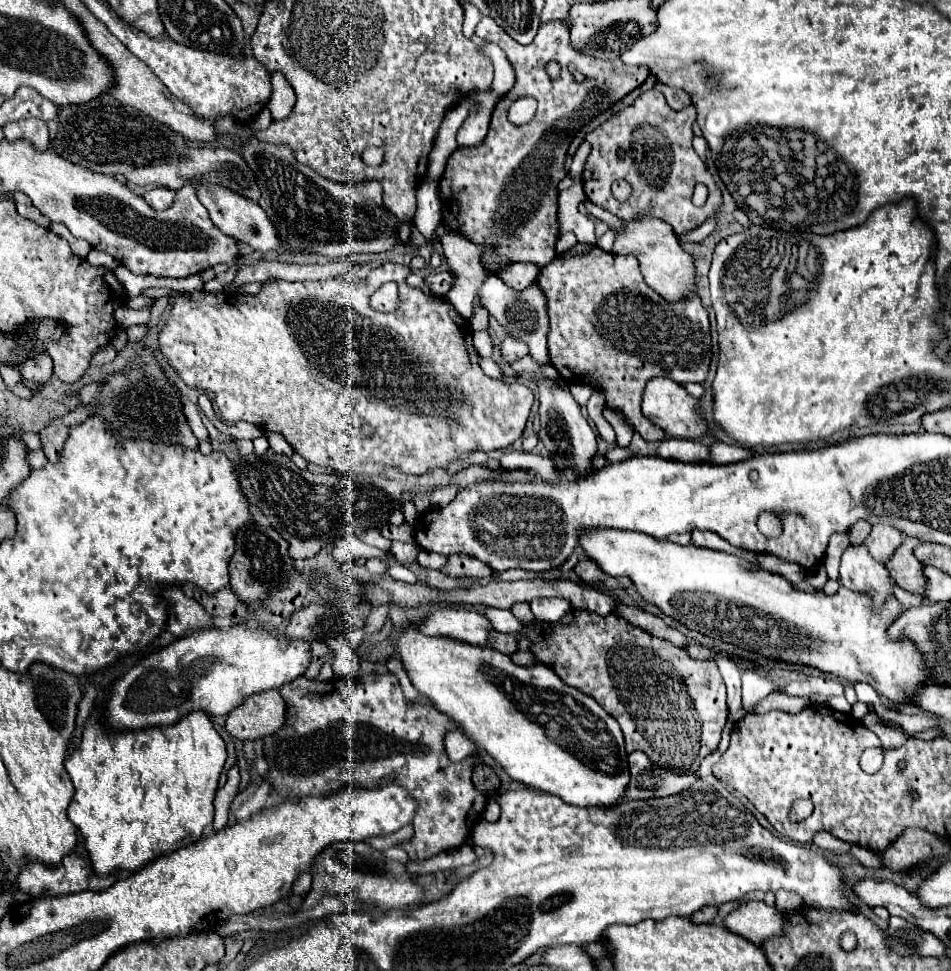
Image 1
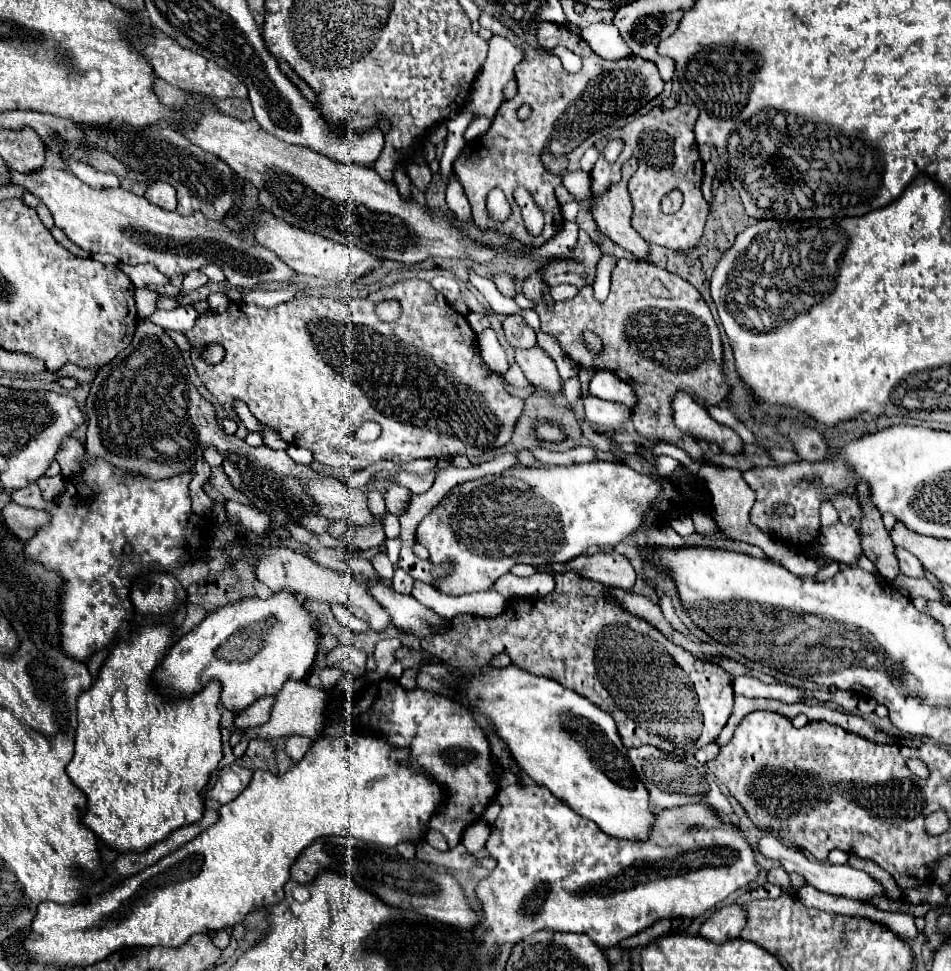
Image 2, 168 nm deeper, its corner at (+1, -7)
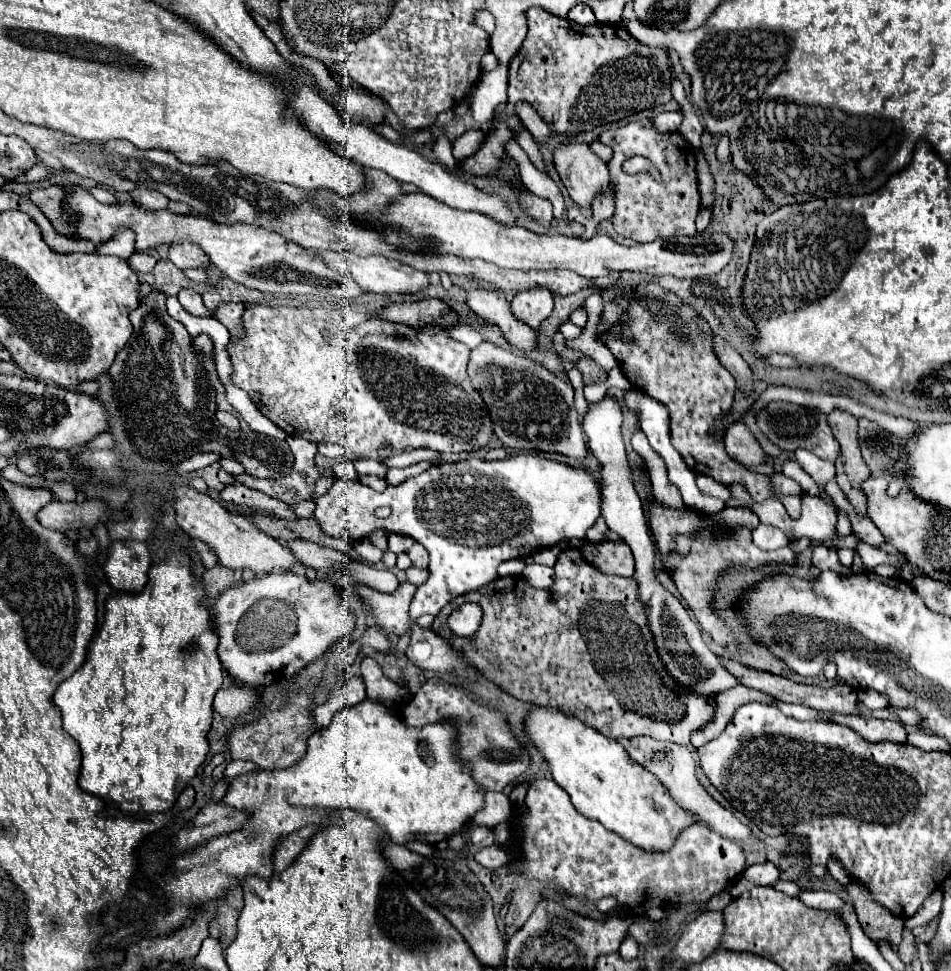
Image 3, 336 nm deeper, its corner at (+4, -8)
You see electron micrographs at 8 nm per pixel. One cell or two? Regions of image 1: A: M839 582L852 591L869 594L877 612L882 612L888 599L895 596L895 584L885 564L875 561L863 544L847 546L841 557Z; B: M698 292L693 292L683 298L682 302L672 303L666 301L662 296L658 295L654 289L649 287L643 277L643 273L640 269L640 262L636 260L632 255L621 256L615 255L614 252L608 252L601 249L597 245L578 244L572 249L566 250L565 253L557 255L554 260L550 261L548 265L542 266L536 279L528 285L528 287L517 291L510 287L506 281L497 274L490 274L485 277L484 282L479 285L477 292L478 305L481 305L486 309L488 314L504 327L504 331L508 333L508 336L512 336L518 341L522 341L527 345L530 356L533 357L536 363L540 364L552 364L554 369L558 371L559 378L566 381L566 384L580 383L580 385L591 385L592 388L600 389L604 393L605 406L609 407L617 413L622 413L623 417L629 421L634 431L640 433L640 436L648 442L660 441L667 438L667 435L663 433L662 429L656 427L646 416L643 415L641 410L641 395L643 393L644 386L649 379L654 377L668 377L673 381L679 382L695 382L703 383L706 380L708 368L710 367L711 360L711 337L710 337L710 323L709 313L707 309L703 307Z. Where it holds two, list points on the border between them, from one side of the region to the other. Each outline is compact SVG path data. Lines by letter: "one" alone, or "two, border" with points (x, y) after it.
A: one
B: two, border (534, 280), (542, 289), (546, 299), (549, 323), (546, 346), (550, 363)

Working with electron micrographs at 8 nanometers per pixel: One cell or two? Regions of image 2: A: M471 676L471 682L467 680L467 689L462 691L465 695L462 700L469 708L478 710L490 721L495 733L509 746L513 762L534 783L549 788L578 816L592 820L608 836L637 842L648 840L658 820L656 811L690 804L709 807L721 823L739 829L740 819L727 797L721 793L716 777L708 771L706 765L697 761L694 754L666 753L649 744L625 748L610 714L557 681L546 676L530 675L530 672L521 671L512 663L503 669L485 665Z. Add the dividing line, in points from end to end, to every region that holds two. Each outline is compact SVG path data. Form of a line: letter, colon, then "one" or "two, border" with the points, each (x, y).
A: two, border (628, 749), (627, 757), (636, 775), (648, 790), (649, 799), (656, 810)

